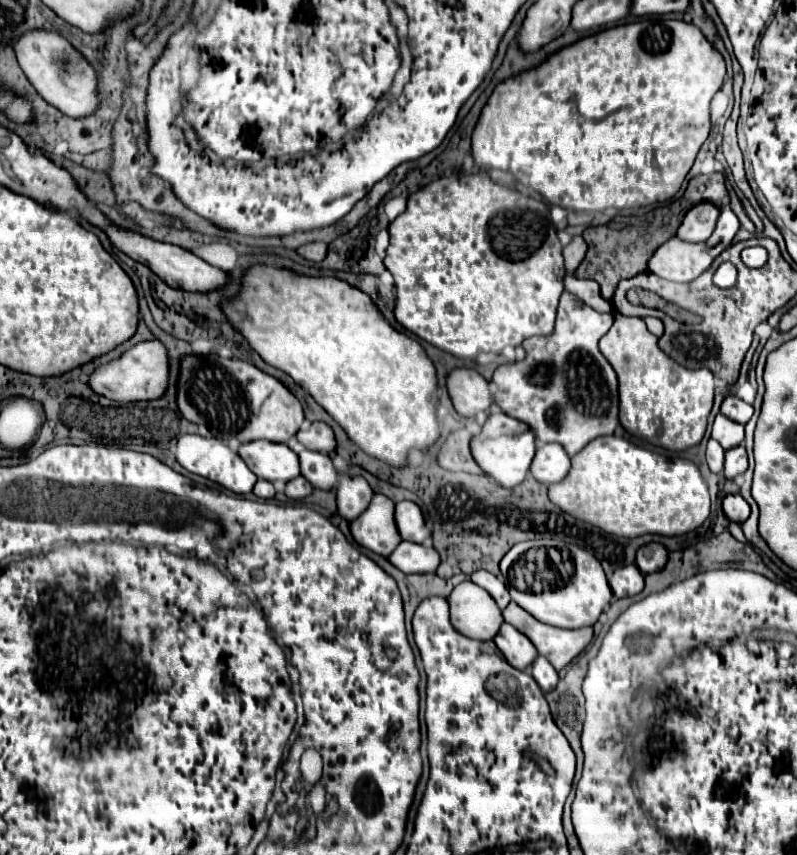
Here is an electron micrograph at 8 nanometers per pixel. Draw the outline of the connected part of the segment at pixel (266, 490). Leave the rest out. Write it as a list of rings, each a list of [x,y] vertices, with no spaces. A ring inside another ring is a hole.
[[[257,481],[255,483],[255,487],[253,487],[253,493],[259,497],[259,499],[271,499],[273,495],[275,495],[275,489],[273,489],[273,485],[269,483],[269,481]]]

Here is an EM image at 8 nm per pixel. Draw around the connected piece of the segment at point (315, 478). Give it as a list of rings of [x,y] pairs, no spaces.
[[[305,449],[305,451],[299,453],[299,463],[301,463],[301,475],[313,487],[319,487],[319,489],[331,489],[331,487],[335,487],[339,475],[337,475],[329,455]]]

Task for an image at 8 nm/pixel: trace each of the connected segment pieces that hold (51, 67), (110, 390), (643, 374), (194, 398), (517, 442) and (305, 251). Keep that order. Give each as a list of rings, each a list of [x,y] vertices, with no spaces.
[[[27,31],[21,39],[15,43],[17,61],[31,79],[31,85],[35,91],[53,107],[63,111],[69,117],[85,117],[97,107],[97,79],[93,67],[81,57],[79,51],[75,51],[61,35],[49,33],[49,31]]]
[[[141,341],[129,351],[125,351],[119,359],[107,361],[93,369],[89,375],[89,387],[113,401],[149,401],[159,399],[167,389],[167,351],[161,341]]]
[[[617,311],[615,323],[601,337],[599,349],[619,377],[619,421],[625,431],[669,451],[685,451],[703,439],[715,394],[711,371],[687,369],[675,363],[659,349],[657,337],[647,331],[643,319]]]
[[[183,355],[179,363],[179,379],[177,379],[177,409],[179,413],[195,423],[195,425],[207,425],[213,437],[221,441],[235,439],[241,443],[265,439],[265,441],[279,441],[285,443],[289,437],[297,433],[297,429],[303,423],[303,409],[291,391],[277,381],[275,377],[263,373],[253,363],[241,361],[241,359],[223,359],[219,355]]]
[[[505,413],[489,415],[481,433],[471,439],[471,453],[479,463],[479,467],[503,487],[515,487],[525,479],[525,475],[529,473],[535,449],[537,449],[535,433],[531,431],[531,427],[527,427],[527,423],[513,419]]]
[[[309,243],[309,245],[303,245],[297,249],[297,253],[307,259],[307,261],[315,261],[315,263],[321,263],[327,255],[327,245],[325,243]]]

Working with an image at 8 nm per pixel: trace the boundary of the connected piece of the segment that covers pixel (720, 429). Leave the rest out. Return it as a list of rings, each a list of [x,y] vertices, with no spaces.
[[[717,415],[715,417],[715,423],[713,423],[713,433],[711,433],[719,443],[721,447],[725,449],[731,449],[735,445],[739,445],[743,441],[743,425],[727,419],[725,415]]]

